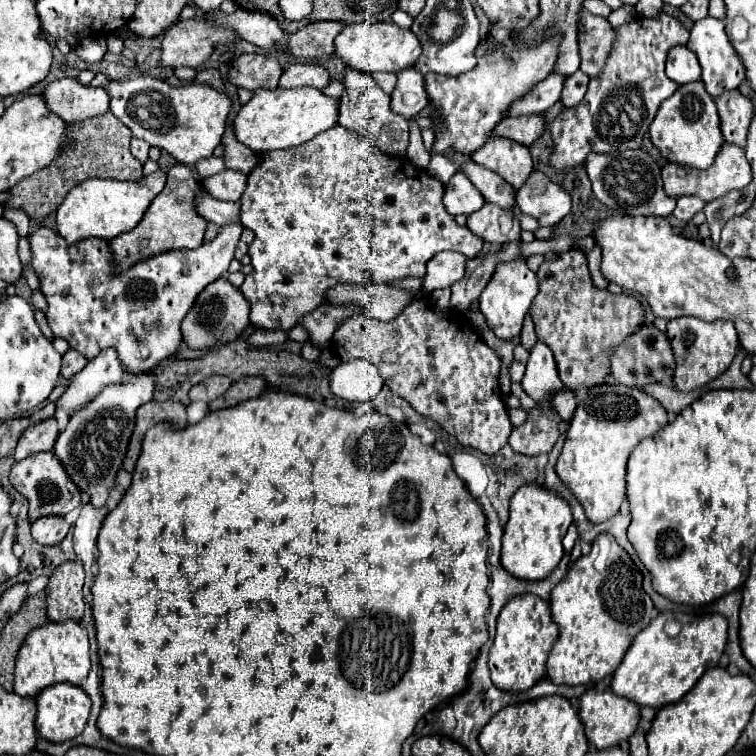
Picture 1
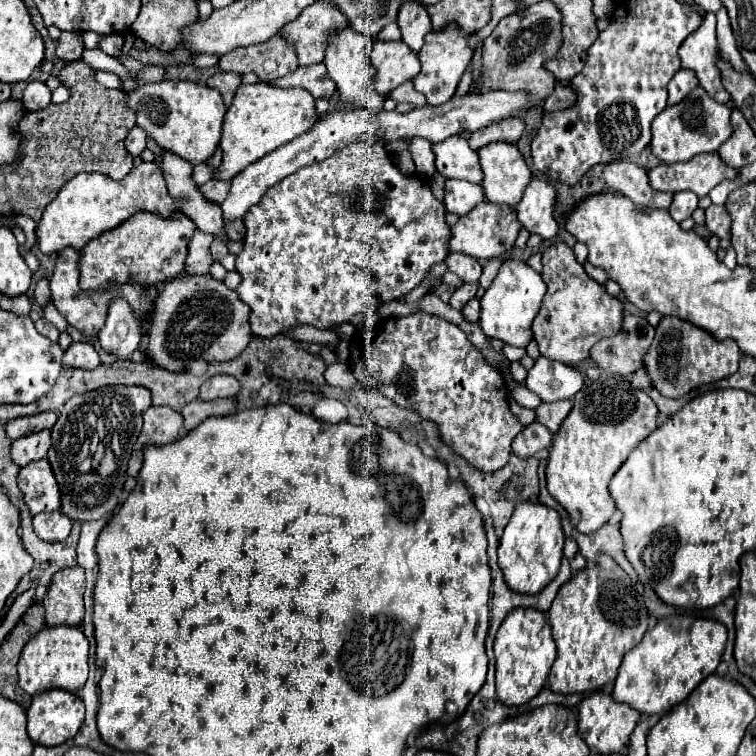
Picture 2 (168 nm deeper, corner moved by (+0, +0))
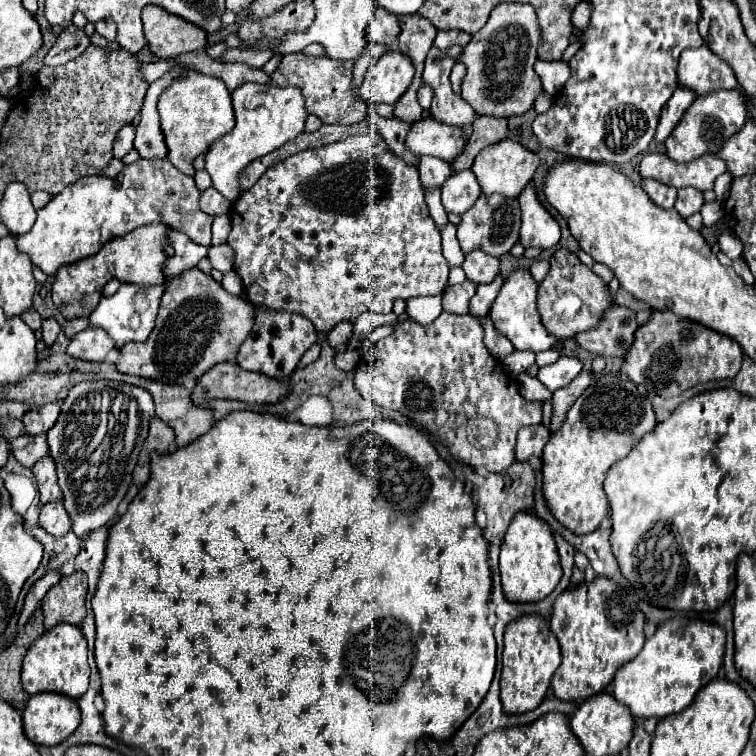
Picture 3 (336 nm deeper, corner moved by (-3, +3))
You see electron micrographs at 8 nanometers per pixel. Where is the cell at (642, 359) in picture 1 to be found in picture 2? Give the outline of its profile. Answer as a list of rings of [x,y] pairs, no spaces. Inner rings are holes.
[[[625,313],[621,331],[609,339],[597,341],[589,351],[589,357],[607,373],[631,375],[643,369],[641,357],[655,337],[655,329],[645,317]]]

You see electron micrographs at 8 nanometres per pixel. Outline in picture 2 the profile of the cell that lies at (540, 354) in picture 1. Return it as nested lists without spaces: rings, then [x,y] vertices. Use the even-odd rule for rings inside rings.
[[[539,357],[525,383],[543,401],[553,403],[561,399],[573,399],[575,393],[583,387],[583,375],[579,369],[573,369],[573,365],[561,365],[561,361]]]

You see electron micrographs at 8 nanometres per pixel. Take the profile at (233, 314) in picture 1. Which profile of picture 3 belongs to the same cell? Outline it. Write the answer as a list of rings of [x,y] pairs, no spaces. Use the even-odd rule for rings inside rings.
[[[198,268],[184,270],[164,286],[156,326],[146,342],[122,346],[118,368],[124,374],[156,378],[160,382],[188,384],[220,362],[234,362],[236,352],[254,326],[256,310],[244,296],[234,296],[222,288],[210,274]]]

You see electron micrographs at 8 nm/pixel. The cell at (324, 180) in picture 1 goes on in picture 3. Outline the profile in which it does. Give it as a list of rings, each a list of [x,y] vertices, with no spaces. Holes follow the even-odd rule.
[[[364,134],[364,136],[350,136],[340,142],[332,142],[328,146],[302,150],[274,166],[270,166],[260,180],[238,198],[234,204],[232,216],[232,232],[228,238],[228,244],[236,252],[234,270],[244,282],[244,296],[258,308],[270,308],[274,312],[290,312],[290,314],[302,314],[306,320],[312,322],[312,326],[318,332],[330,332],[340,320],[356,320],[364,312],[390,312],[396,298],[414,298],[414,296],[432,296],[444,292],[448,284],[448,264],[442,256],[442,240],[440,232],[436,228],[436,222],[430,216],[430,210],[422,198],[422,184],[418,178],[418,172],[404,164],[400,158],[388,152],[386,142],[380,134]]]

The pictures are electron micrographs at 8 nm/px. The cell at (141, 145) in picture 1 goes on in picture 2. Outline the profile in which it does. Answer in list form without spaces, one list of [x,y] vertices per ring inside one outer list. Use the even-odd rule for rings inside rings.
[[[135,125],[135,127],[129,131],[129,135],[125,137],[125,149],[127,149],[133,157],[141,155],[141,151],[145,149],[145,143],[147,143],[147,133],[141,131],[137,125]]]

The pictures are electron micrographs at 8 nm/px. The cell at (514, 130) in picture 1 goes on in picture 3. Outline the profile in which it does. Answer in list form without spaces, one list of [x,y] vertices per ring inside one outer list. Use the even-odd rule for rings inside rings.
[[[478,116],[472,126],[474,126],[474,132],[468,140],[468,146],[466,146],[464,154],[460,154],[460,162],[456,162],[456,166],[452,166],[452,170],[456,170],[456,172],[468,170],[482,148],[486,148],[494,142],[500,142],[508,136],[508,120],[506,118]]]

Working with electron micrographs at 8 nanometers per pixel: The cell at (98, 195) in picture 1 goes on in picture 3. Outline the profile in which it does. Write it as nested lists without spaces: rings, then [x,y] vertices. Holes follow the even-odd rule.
[[[140,158],[114,178],[84,176],[72,186],[66,186],[64,192],[52,196],[50,202],[38,210],[32,230],[18,238],[18,250],[26,252],[46,274],[56,274],[62,264],[96,254],[112,236],[124,236],[152,222],[168,224],[192,242],[210,246],[212,218],[200,210],[198,202],[200,190],[192,176],[182,174],[168,160],[152,162],[150,166],[150,160]]]

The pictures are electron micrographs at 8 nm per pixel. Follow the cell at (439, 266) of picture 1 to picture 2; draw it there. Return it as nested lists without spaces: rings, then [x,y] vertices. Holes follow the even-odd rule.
[[[453,253],[447,259],[447,265],[449,265],[449,271],[457,273],[467,283],[477,283],[481,277],[481,271],[483,271],[481,263],[475,257],[469,257],[465,253]]]

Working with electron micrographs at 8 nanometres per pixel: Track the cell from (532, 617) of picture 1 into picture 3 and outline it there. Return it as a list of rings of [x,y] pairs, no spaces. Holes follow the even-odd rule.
[[[528,614],[512,620],[504,630],[504,652],[502,652],[502,678],[500,678],[500,700],[508,714],[520,714],[534,710],[546,696],[550,678],[560,666],[560,646],[550,630],[544,616]]]

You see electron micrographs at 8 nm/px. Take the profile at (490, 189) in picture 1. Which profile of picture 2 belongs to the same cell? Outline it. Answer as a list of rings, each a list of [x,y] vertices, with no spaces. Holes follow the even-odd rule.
[[[453,135],[431,147],[435,153],[435,165],[447,179],[467,179],[471,183],[481,183],[483,173],[479,165],[477,151],[469,149],[467,139]]]

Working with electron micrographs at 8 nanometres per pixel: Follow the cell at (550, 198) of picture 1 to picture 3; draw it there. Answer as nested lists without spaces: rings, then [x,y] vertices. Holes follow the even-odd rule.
[[[530,182],[522,194],[518,196],[520,210],[522,210],[522,228],[520,228],[520,242],[524,248],[552,248],[560,240],[560,226],[550,216],[550,212],[540,204],[536,186]]]

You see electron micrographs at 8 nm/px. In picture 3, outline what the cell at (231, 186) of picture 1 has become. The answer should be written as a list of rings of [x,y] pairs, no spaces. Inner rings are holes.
[[[214,186],[206,188],[202,192],[202,198],[200,198],[200,208],[210,214],[210,216],[218,216],[218,214],[228,214],[230,212],[230,202],[218,192],[214,190]]]

